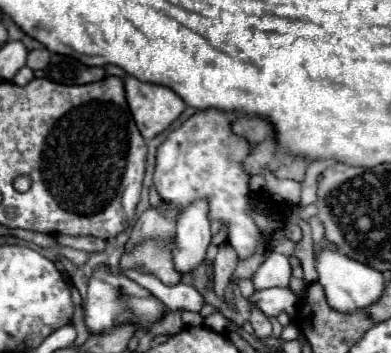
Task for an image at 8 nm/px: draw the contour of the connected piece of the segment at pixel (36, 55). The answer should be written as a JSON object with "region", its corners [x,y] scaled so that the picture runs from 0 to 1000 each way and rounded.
{"region":[[[102,136],[102,142],[82,142],[72,153],[66,187],[82,193],[82,198],[97,198],[97,193],[118,193],[123,176],[128,176],[128,147],[118,136]]]}

